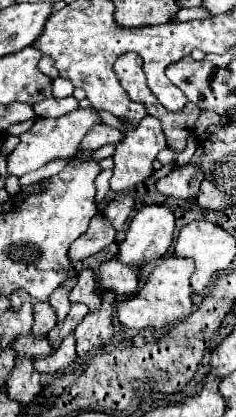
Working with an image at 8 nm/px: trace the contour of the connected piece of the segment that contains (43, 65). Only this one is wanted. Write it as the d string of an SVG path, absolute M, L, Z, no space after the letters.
M42 56L40 58L40 62L38 62L38 68L40 68L40 72L42 74L46 74L48 78L58 78L58 72L56 72L56 68L54 68L54 62L52 62L52 58L48 58L48 56Z

